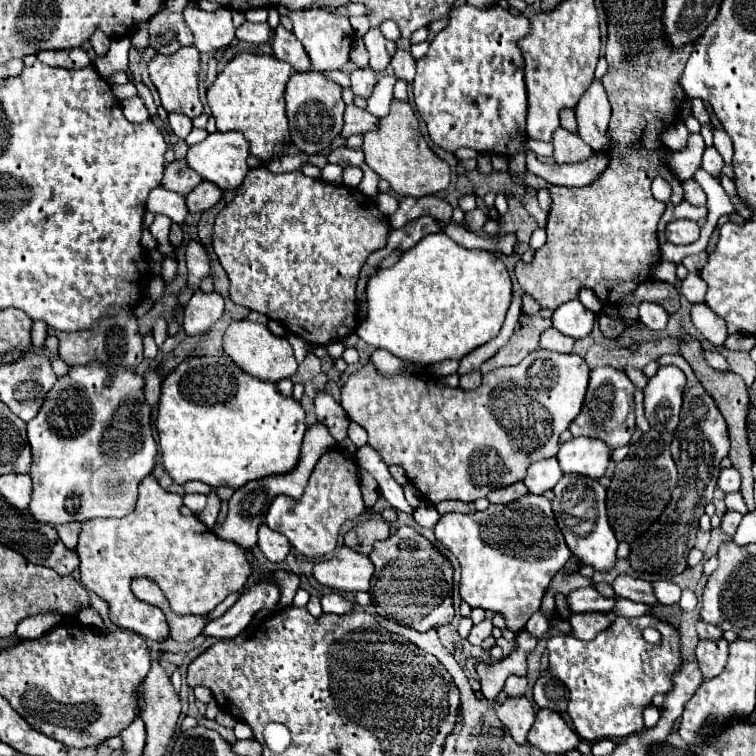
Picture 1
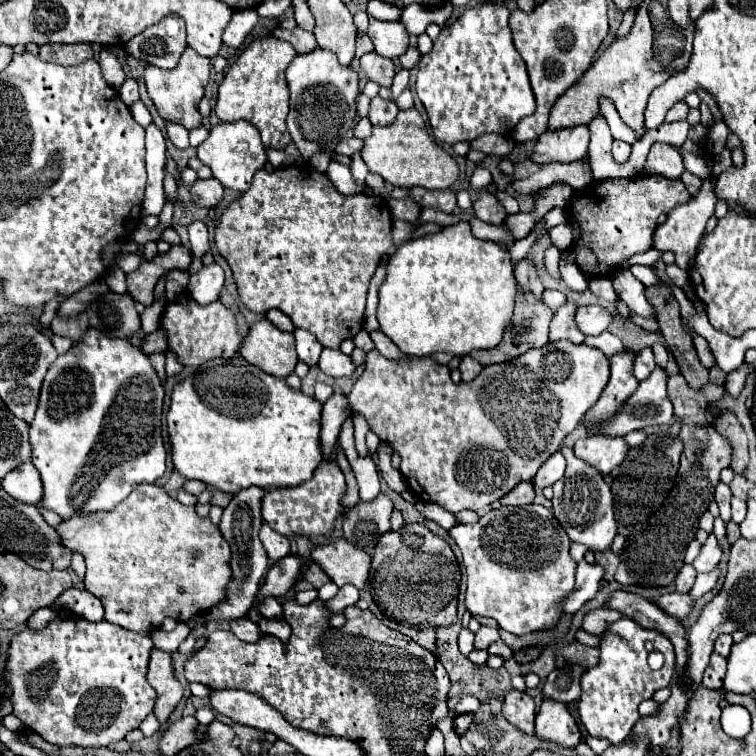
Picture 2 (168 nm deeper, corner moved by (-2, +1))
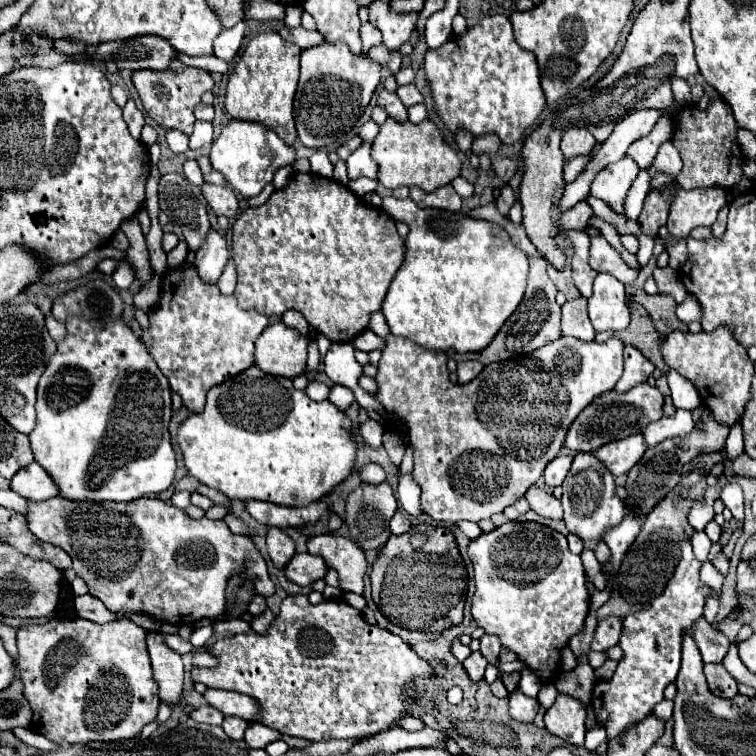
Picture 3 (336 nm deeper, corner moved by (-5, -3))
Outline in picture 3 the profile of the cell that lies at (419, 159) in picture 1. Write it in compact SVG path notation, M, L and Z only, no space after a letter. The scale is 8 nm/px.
M389 117L373 141L373 155L379 163L379 183L389 189L417 185L419 189L431 193L437 187L451 183L461 169L461 161L455 149L449 147L443 133L431 119L425 119L421 123L397 123Z

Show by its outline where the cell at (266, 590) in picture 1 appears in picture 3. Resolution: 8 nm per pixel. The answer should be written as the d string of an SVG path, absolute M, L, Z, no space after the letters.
M297 553L289 565L285 567L285 575L289 581L297 583L297 585L309 585L313 581L319 581L327 575L329 567L325 565L325 561L321 557L309 555L309 553Z

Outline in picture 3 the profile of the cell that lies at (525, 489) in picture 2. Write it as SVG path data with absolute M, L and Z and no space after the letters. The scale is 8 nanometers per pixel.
M533 485L527 489L525 493L525 499L529 501L531 509L535 513L539 513L541 517L547 517L547 519L561 519L563 517L563 509L561 509L561 501L555 499L551 493L547 493L545 489Z

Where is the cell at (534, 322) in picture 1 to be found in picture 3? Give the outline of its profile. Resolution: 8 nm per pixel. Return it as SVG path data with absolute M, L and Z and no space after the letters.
M529 257L529 283L527 293L515 313L505 321L505 325L499 329L499 333L493 337L493 341L479 353L473 353L471 359L481 361L483 365L517 359L519 355L527 355L547 343L553 343L561 337L561 307L555 303L557 289L551 283L547 275L547 263L541 257Z

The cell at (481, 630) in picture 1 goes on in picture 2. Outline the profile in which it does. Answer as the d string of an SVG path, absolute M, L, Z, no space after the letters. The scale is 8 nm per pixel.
M480 627L480 631L476 633L476 639L474 639L474 647L476 647L476 649L488 649L488 645L492 645L492 643L498 641L498 639L500 639L498 629Z

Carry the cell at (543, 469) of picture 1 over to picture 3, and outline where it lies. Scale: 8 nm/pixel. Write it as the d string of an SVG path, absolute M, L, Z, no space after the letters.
M559 455L555 457L547 467L545 467L545 483L549 487L557 487L563 483L565 475L569 473L569 467L571 467L571 461L573 461L573 455Z

